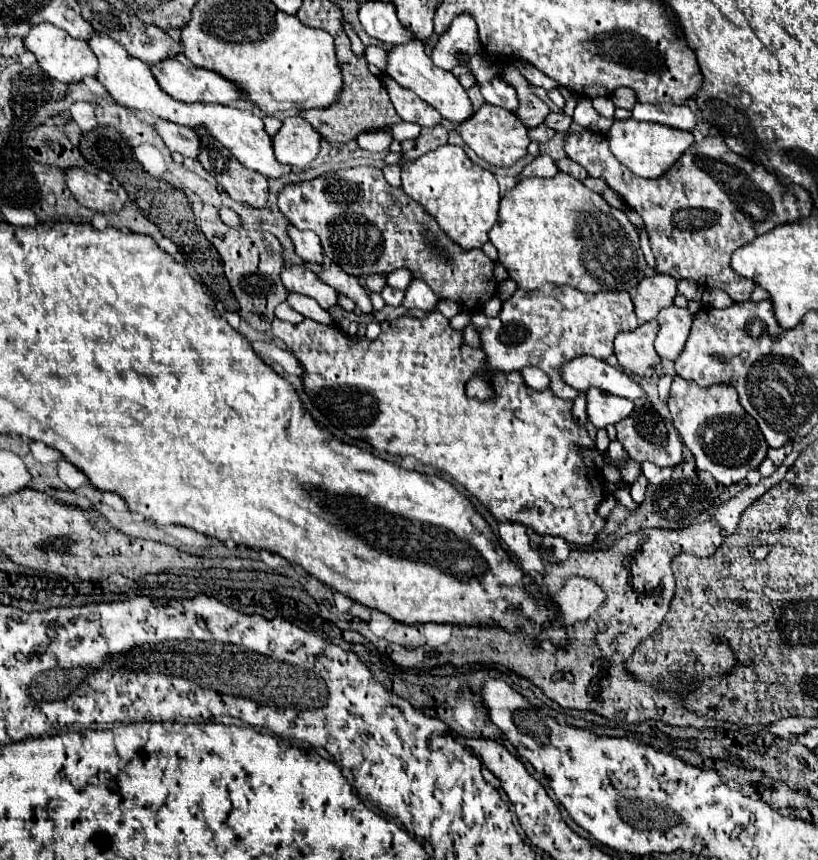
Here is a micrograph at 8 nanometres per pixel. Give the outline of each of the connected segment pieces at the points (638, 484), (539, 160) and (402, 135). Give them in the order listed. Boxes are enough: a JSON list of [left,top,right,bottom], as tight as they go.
[[630,476,648,502],[522,156,560,176],[392,122,421,142]]

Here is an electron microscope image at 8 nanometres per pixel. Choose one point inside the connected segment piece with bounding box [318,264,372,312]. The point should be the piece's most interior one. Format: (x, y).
(348, 285)

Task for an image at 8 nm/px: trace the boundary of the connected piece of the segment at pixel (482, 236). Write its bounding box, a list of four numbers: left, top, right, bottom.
[402,144,500,250]

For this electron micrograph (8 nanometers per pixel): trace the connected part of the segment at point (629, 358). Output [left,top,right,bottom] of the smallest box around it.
[614,320,662,378]

